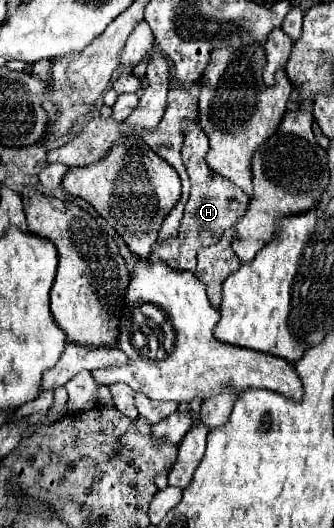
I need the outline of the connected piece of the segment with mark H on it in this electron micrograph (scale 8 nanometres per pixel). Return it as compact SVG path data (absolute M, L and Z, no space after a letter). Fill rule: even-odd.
M187 123L187 133L185 133L185 143L183 143L181 153L183 153L183 163L187 167L189 181L191 181L191 197L185 205L179 233L167 241L161 241L155 249L155 255L151 255L151 259L161 259L169 267L181 269L181 271L195 271L197 251L201 247L207 247L219 241L223 231L233 227L237 219L247 211L247 205L249 205L249 197L243 189L227 181L225 177L219 177L219 173L215 173L205 163L207 149L209 149L209 143L207 143L207 135L203 133L203 129L197 123Z

